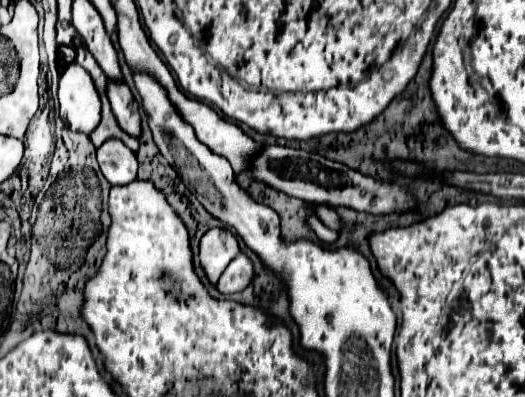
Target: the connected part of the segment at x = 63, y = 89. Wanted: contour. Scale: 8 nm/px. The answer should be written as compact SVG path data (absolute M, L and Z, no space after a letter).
M72 62L60 76L60 118L74 132L90 134L100 120L100 98L90 74Z

